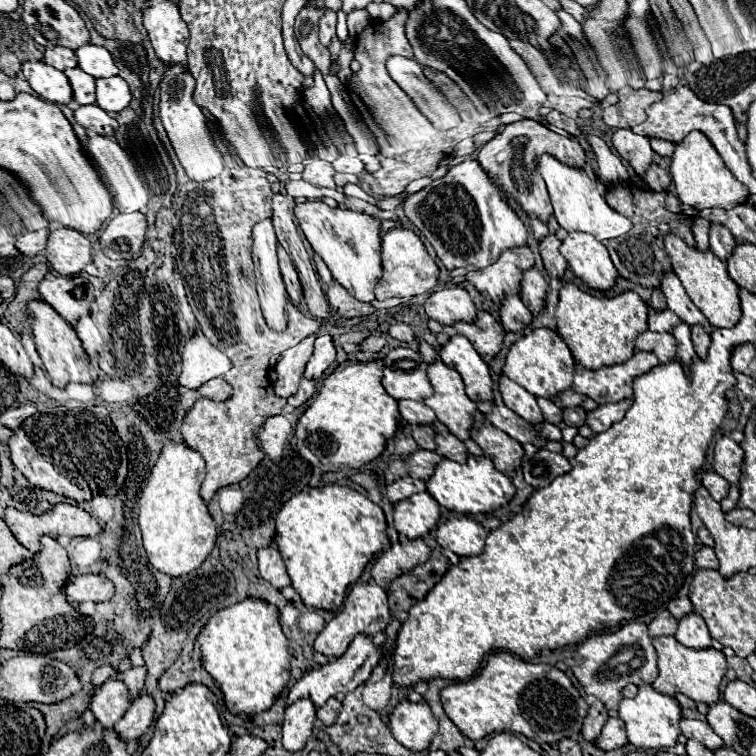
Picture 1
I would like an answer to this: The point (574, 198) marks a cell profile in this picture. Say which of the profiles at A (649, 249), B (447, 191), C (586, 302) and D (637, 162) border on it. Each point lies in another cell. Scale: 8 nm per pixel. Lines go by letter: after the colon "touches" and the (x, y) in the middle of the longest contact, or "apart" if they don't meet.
A: touches (622, 215)
B: apart
C: apart
D: apart

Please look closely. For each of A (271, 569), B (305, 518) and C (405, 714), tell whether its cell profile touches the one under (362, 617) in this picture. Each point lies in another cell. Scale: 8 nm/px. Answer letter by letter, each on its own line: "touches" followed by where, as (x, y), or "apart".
A: apart
B: touches (345, 596)
C: apart

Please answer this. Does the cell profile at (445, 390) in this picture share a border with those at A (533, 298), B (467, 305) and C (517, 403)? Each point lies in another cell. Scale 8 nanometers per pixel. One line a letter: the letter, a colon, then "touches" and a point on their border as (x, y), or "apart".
A: apart
B: apart
C: apart

